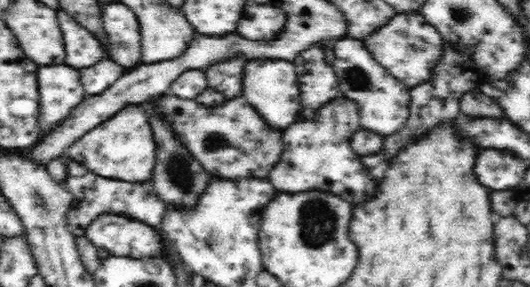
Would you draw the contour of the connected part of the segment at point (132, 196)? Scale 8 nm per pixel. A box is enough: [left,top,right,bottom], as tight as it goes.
[63,162,168,237]

